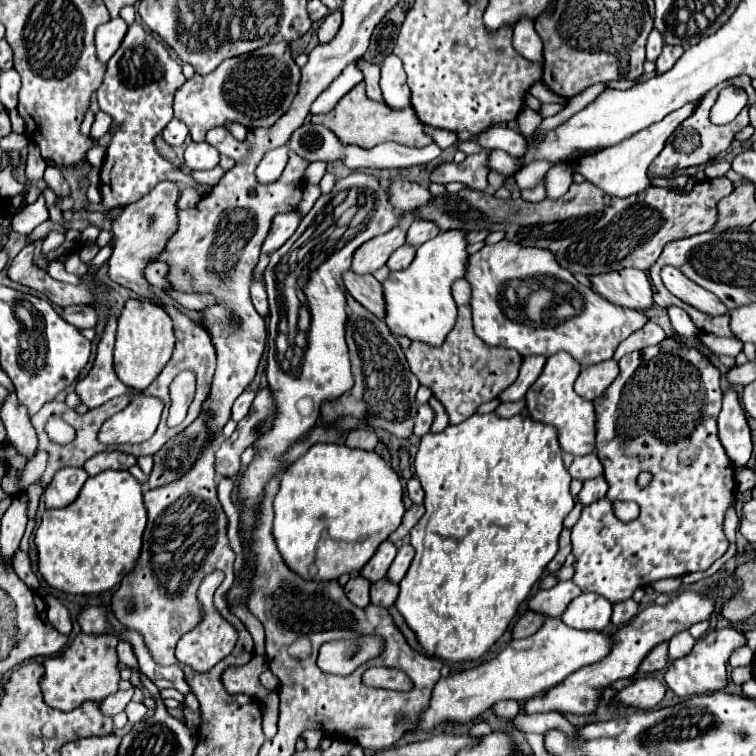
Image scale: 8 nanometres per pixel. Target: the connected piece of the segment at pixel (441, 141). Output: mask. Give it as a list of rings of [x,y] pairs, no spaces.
[[[423,126],[425,134],[429,134],[433,138],[433,142],[437,142],[441,148],[449,148],[449,146],[457,142],[457,133],[449,132],[449,130],[437,130],[433,126]]]

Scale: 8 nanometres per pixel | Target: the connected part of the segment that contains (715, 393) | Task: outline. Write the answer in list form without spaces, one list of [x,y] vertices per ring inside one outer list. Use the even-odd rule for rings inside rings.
[[[667,338],[665,342],[657,344],[657,346],[649,346],[637,352],[631,352],[629,356],[623,356],[619,360],[619,376],[613,380],[613,384],[599,396],[593,400],[595,404],[595,412],[597,412],[597,456],[605,468],[603,476],[609,484],[609,492],[603,500],[593,502],[591,506],[585,506],[581,512],[581,518],[577,520],[577,524],[571,528],[571,542],[573,542],[573,554],[575,554],[575,576],[573,582],[583,590],[583,592],[595,592],[605,596],[609,602],[623,602],[627,598],[631,598],[631,594],[635,592],[635,588],[639,586],[649,586],[655,580],[661,578],[669,578],[669,576],[685,576],[689,572],[703,572],[707,570],[715,560],[719,560],[729,542],[723,534],[723,518],[725,518],[725,510],[731,506],[733,498],[735,498],[735,470],[733,464],[729,460],[729,456],[725,454],[725,448],[721,446],[719,438],[717,438],[717,414],[721,412],[721,386],[719,386],[719,378],[721,372],[713,366],[713,362],[709,358],[705,358],[699,350],[689,348],[685,344],[679,344],[671,338]],[[641,472],[649,472],[651,474],[651,482],[641,488],[637,484],[637,478]],[[615,500],[633,500],[641,506],[641,514],[637,520],[633,522],[621,522],[615,514],[613,514],[613,502]]]

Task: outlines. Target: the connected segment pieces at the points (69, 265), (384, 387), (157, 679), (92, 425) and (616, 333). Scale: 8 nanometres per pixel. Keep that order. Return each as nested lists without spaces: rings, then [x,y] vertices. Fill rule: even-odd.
[[[71,253],[68,260],[65,262],[65,269],[67,272],[79,272],[80,276],[87,273],[87,265],[85,265],[79,258],[79,253]]]
[[[347,294],[347,306],[349,306],[349,312],[347,312],[349,316],[345,324],[345,336],[347,336],[347,346],[351,354],[355,386],[349,392],[341,394],[341,398],[321,404],[323,422],[335,422],[341,416],[353,416],[359,420],[365,420],[367,426],[375,430],[407,440],[413,434],[413,424],[417,414],[415,392],[421,384],[409,370],[405,354],[397,338],[387,328],[387,324],[377,316],[373,316],[369,310],[365,310],[351,294]]]
[[[125,630],[123,636],[125,636],[127,642],[131,642],[133,652],[135,652],[135,656],[137,656],[137,660],[139,660],[141,672],[143,672],[159,690],[175,688],[175,690],[179,690],[181,694],[189,694],[189,692],[191,692],[189,684],[187,684],[185,678],[183,678],[181,666],[157,666],[157,664],[153,662],[153,658],[151,658],[149,650],[145,648],[139,632],[135,632],[135,630]]]
[[[121,396],[121,398],[117,398],[117,400],[109,400],[107,404],[103,404],[101,408],[95,408],[95,410],[89,410],[87,414],[77,414],[77,412],[73,412],[65,402],[57,402],[57,400],[53,400],[53,402],[47,402],[37,414],[33,414],[31,416],[31,424],[33,424],[33,428],[35,428],[35,432],[37,432],[37,440],[39,440],[39,448],[37,450],[47,450],[47,468],[45,468],[45,472],[43,472],[43,476],[37,480],[37,484],[41,486],[41,488],[45,488],[49,482],[51,482],[51,478],[53,478],[53,474],[59,470],[59,468],[63,468],[63,466],[83,466],[91,456],[95,456],[97,452],[103,452],[103,450],[109,450],[109,446],[105,446],[105,444],[101,444],[99,440],[97,440],[97,432],[99,432],[99,428],[101,428],[101,424],[109,418],[109,416],[113,416],[115,412],[119,412],[119,410],[123,410],[125,406],[129,404],[129,396]],[[49,416],[59,416],[59,418],[63,418],[67,424],[71,424],[75,430],[77,430],[77,438],[71,442],[71,444],[67,444],[67,446],[59,446],[59,444],[55,444],[55,442],[51,442],[49,440],[49,436],[45,434],[45,422],[49,420]]]
[[[501,240],[497,244],[487,244],[477,254],[469,256],[467,282],[473,290],[473,326],[475,334],[489,346],[513,348],[521,356],[543,354],[553,356],[559,350],[569,352],[581,366],[599,364],[609,360],[615,348],[625,340],[633,330],[639,330],[647,324],[647,316],[635,310],[623,310],[605,302],[599,294],[579,284],[575,276],[557,264],[549,250],[517,246],[517,242]],[[535,276],[553,276],[565,284],[571,284],[581,298],[581,308],[569,320],[559,322],[557,326],[535,326],[535,320],[527,318],[527,300],[535,290]]]

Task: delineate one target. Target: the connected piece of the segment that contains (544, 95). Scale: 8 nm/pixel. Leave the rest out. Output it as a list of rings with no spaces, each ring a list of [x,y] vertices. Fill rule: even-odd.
[[[541,80],[539,82],[535,82],[533,86],[531,86],[531,90],[529,90],[537,100],[541,100],[541,102],[561,102],[563,98],[561,96],[557,96],[557,94],[553,94]]]

